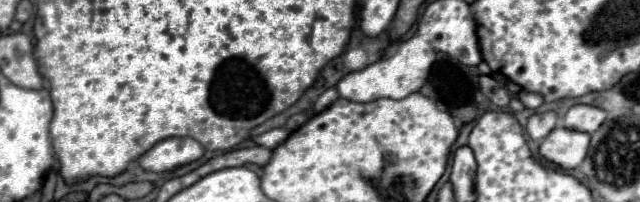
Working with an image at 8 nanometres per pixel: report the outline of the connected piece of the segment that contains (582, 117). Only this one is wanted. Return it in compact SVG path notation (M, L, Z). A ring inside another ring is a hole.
M573 105L565 119L563 125L567 129L575 129L575 131L585 131L585 133L595 133L601 123L605 121L607 111L603 111L601 107L593 107L593 105Z

